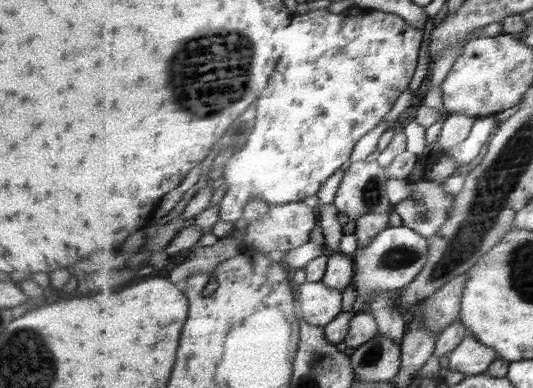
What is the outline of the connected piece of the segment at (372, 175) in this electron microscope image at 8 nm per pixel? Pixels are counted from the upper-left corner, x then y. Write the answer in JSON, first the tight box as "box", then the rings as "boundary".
{"box":[335,160,392,222],"boundary":[[[378,160],[352,163],[335,203],[356,222],[366,214],[387,214],[392,210],[390,179]]]}

